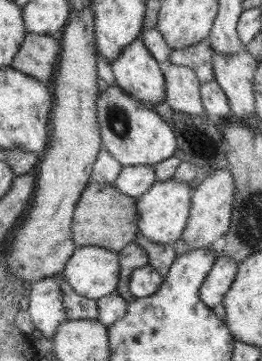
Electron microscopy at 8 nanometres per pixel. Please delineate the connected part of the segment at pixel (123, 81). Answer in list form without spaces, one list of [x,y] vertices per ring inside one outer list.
[[[139,36],[111,63],[115,84],[142,104],[155,108],[165,100],[164,68],[146,48]]]

